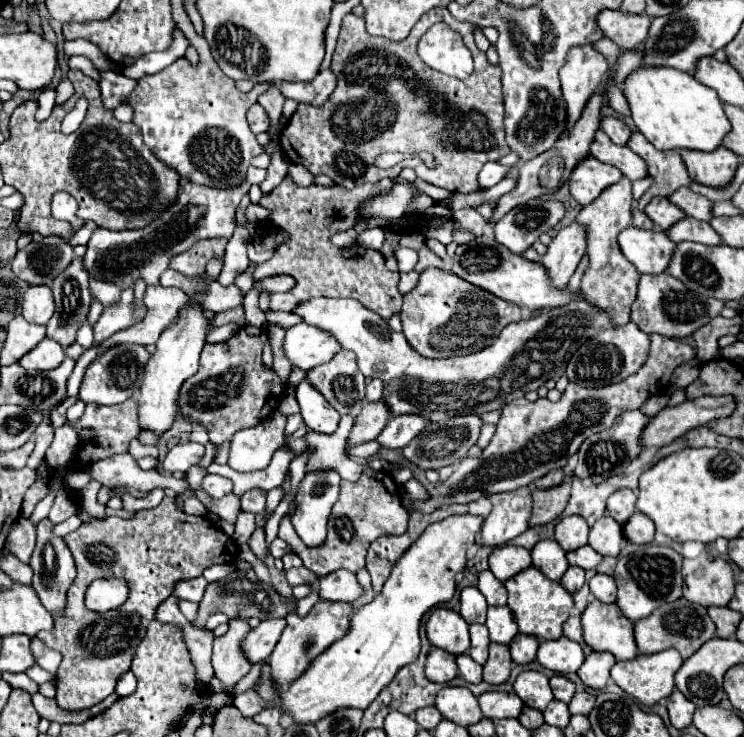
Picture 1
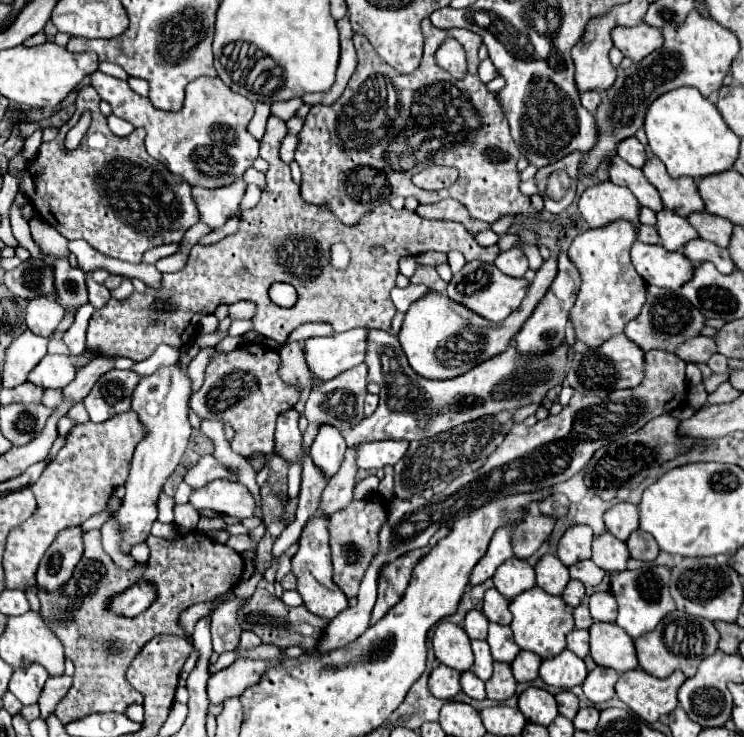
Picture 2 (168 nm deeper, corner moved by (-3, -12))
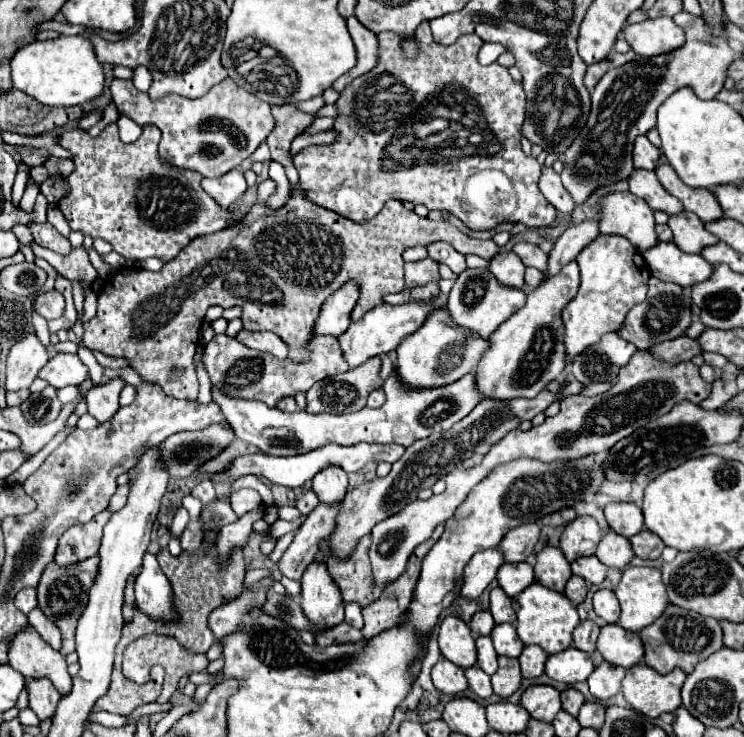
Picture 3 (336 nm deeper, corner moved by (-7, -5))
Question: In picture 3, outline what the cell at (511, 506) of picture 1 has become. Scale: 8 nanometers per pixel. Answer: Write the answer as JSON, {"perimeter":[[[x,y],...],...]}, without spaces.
{"perimeter":[[[499,547],[475,553],[465,567],[465,583],[461,587],[461,595],[467,599],[477,599],[495,579],[499,565],[503,565],[503,551]]]}

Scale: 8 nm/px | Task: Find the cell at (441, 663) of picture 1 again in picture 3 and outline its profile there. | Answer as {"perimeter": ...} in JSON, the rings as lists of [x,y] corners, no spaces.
{"perimeter":[[[443,659],[439,661],[433,671],[431,671],[431,679],[433,679],[433,685],[441,691],[441,693],[447,693],[447,695],[457,695],[461,691],[467,689],[467,679],[465,679],[465,673],[461,667],[453,665],[451,661]]]}

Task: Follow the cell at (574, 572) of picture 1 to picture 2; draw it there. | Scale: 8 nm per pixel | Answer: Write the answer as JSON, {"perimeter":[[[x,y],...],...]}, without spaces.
{"perimeter":[[[569,580],[569,584],[567,584],[567,588],[565,588],[565,592],[563,592],[561,598],[563,598],[571,608],[577,608],[577,606],[581,604],[583,596],[585,596],[585,586],[579,584],[577,580]]]}

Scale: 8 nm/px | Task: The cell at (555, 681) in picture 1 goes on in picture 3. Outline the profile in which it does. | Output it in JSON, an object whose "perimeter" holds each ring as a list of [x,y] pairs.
{"perimeter":[[[569,687],[569,689],[565,689],[565,691],[561,693],[561,701],[563,701],[563,709],[565,709],[567,713],[571,713],[573,717],[577,717],[581,705],[585,703],[585,697],[583,697],[577,689]]]}

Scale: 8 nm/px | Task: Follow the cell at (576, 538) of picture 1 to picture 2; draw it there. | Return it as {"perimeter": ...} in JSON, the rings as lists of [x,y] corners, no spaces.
{"perimeter":[[[583,524],[571,526],[559,540],[557,556],[565,566],[571,566],[579,560],[587,560],[591,558],[591,542],[593,542],[593,532],[589,526]]]}

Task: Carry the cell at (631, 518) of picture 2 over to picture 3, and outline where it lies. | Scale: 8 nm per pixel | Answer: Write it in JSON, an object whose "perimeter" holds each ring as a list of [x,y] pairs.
{"perimeter":[[[609,503],[605,507],[605,519],[615,533],[627,539],[643,531],[643,513],[635,503]]]}

